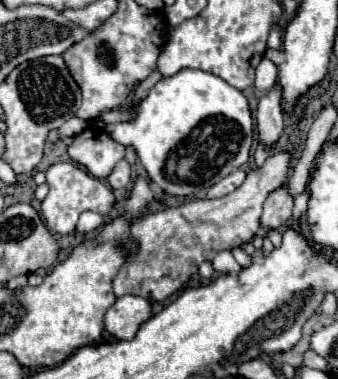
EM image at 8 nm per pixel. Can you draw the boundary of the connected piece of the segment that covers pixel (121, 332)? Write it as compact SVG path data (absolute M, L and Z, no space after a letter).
M123 295L105 313L105 329L117 339L133 339L139 325L151 317L151 303L137 295Z

